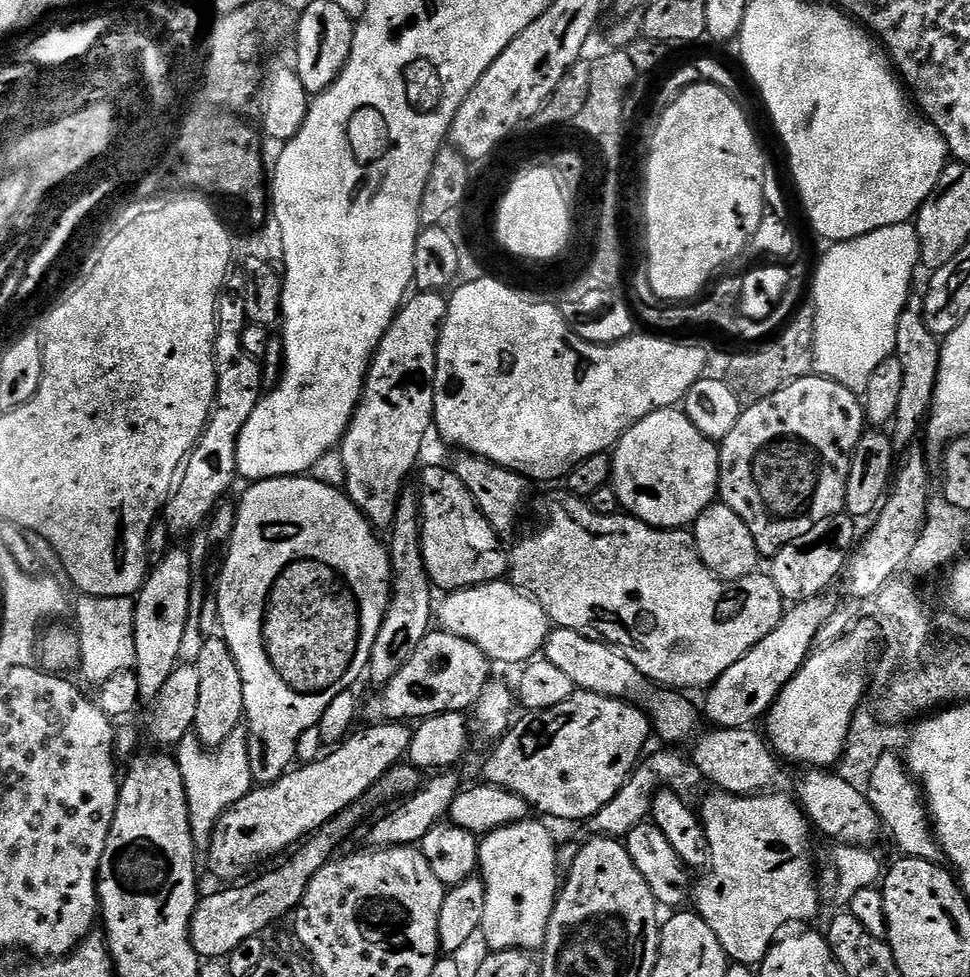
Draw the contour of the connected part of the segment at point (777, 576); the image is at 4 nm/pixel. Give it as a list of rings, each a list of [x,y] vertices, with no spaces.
[[[847,514],[832,516],[826,522],[818,522],[810,534],[802,534],[802,538],[794,538],[794,542],[782,546],[782,550],[771,557],[770,575],[785,601],[799,602],[825,595],[839,576],[841,579],[858,540],[856,524],[857,521]]]

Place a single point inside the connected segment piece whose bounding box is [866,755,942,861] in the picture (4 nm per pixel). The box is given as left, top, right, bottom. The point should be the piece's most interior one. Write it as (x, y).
(896, 797)

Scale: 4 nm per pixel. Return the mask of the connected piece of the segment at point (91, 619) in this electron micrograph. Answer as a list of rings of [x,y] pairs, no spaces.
[[[124,596],[79,597],[76,604],[76,630],[80,642],[80,671],[93,684],[99,686],[118,672],[131,670],[136,664],[134,646],[135,601]]]

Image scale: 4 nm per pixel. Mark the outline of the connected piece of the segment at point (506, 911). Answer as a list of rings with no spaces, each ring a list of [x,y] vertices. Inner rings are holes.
[[[529,818],[504,826],[480,840],[478,876],[485,886],[485,913],[482,915],[480,930],[485,932],[486,942],[492,952],[523,949],[532,954],[543,949],[544,940],[547,938],[556,898],[562,887],[562,868],[558,863],[558,847],[556,848],[556,840],[552,837],[551,830],[546,825],[539,824],[544,822],[535,819]]]

